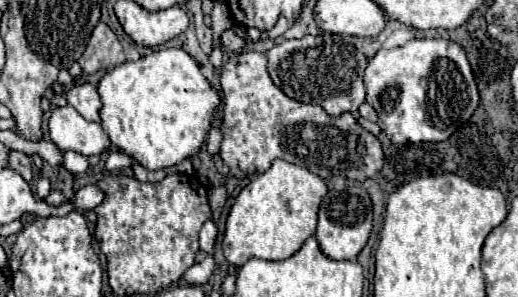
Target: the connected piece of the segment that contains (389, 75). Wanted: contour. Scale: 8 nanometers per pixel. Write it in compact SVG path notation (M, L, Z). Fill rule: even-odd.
M414 39L404 47L380 49L368 61L364 73L364 85L366 85L366 101L378 113L378 119L384 125L384 133L388 135L388 139L396 145L446 141L458 127L470 121L480 101L480 93L466 51L458 43L448 39Z

